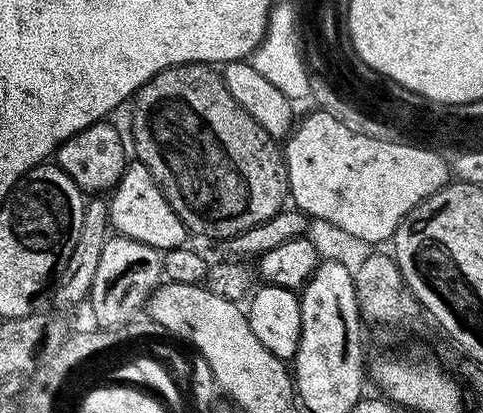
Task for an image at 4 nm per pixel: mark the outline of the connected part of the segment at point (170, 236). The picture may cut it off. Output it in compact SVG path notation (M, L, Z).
M138 163L128 164L119 184L109 197L111 206L110 228L120 237L145 243L149 247L166 251L178 249L188 244L189 230L183 220L173 211L157 183L149 175L145 166Z

